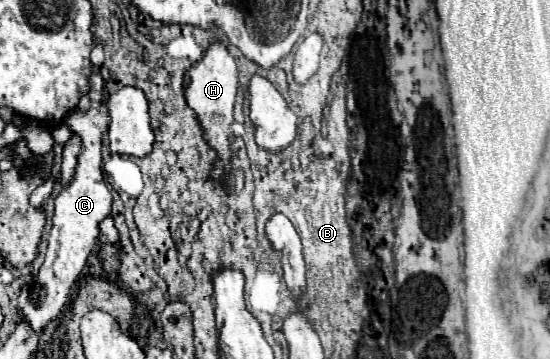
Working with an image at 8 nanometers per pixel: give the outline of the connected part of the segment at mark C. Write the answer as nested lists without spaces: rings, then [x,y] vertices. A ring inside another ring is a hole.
[[[104,104],[100,106],[100,110],[90,108],[86,114],[76,108],[66,118],[66,124],[82,138],[82,152],[78,156],[74,180],[54,200],[54,216],[48,232],[44,264],[40,272],[34,276],[34,280],[22,286],[16,308],[18,310],[16,324],[26,322],[34,332],[42,332],[52,320],[60,316],[62,308],[68,304],[70,288],[80,276],[82,268],[86,266],[86,260],[96,244],[98,224],[110,214],[112,196],[102,176],[102,152],[100,152],[100,136],[102,130],[108,128],[108,122],[110,122],[108,108]]]

